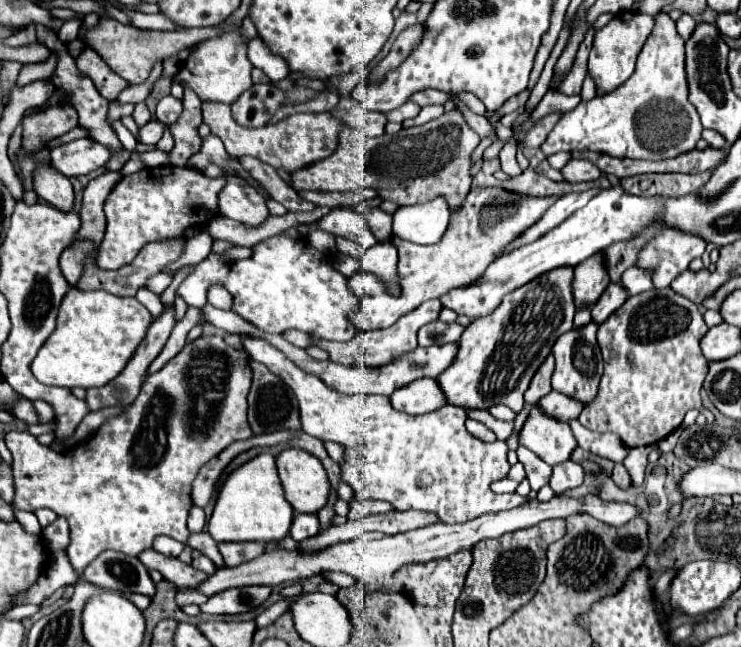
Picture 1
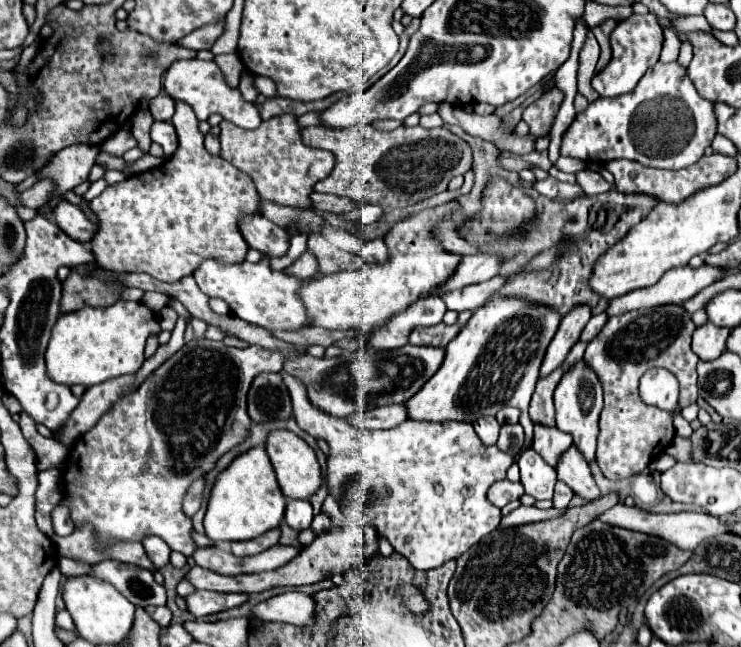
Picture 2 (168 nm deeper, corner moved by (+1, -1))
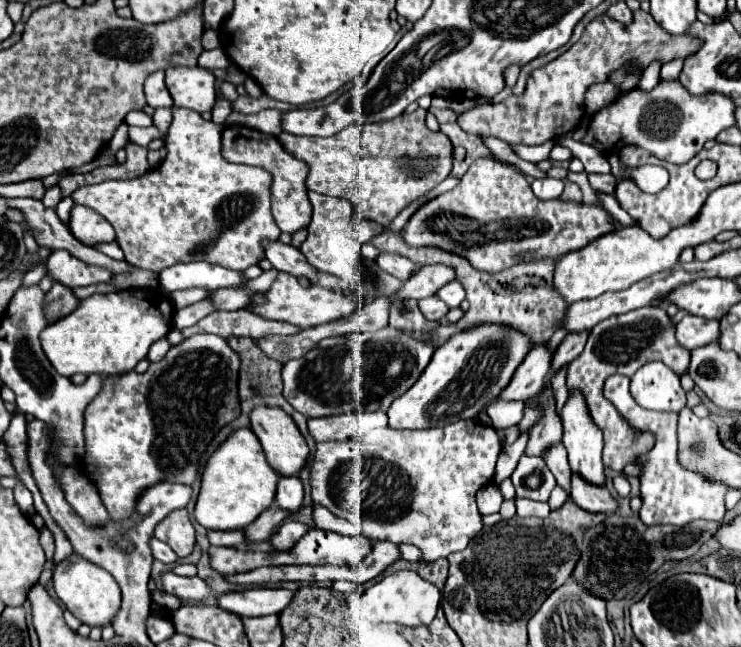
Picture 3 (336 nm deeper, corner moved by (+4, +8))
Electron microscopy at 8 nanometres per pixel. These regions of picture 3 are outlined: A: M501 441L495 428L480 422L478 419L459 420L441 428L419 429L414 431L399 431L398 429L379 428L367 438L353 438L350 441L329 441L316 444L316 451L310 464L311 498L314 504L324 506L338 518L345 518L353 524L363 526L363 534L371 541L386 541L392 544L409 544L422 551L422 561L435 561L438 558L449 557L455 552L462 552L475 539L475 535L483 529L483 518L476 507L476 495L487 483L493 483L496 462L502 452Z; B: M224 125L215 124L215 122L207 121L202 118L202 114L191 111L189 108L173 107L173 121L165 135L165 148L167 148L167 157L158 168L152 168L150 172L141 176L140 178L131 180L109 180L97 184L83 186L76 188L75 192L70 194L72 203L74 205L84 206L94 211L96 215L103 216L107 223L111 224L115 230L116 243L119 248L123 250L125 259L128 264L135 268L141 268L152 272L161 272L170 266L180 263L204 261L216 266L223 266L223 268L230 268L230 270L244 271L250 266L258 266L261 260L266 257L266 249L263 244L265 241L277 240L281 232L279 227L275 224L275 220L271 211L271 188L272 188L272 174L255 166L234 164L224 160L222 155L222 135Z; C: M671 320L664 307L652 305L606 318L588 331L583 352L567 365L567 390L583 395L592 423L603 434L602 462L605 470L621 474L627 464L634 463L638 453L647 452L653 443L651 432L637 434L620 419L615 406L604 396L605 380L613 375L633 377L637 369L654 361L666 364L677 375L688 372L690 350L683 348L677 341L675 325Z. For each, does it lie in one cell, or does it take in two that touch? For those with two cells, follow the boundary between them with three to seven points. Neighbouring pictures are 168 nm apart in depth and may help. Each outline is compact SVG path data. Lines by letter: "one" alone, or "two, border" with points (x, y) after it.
A: one
B: one
C: one

